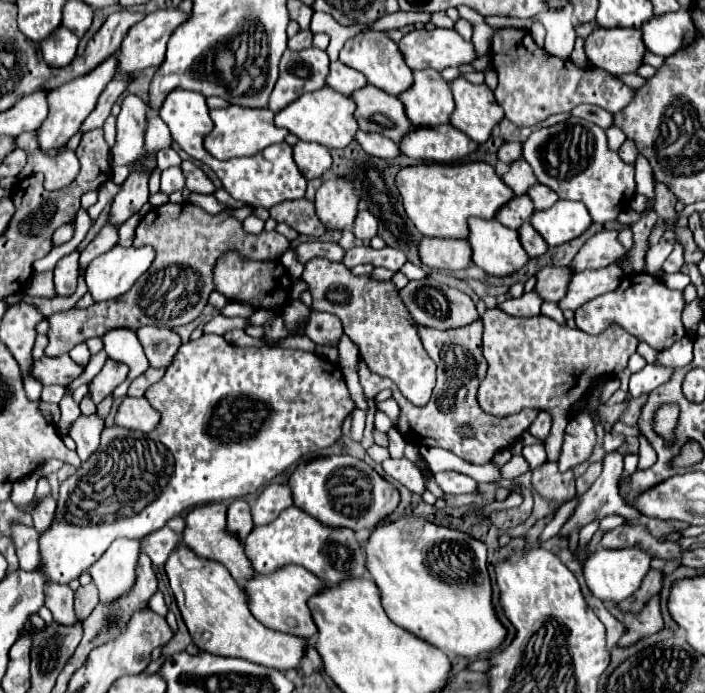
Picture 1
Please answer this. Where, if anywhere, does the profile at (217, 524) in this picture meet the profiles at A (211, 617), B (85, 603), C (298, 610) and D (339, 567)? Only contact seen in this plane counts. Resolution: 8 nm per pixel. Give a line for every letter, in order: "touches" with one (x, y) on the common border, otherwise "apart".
A: touches (214, 561)
B: apart
C: touches (248, 578)
D: touches (247, 558)

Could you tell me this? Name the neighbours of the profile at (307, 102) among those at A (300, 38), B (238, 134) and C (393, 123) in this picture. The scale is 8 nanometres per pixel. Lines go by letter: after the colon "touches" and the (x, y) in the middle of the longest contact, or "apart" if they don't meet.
A: apart
B: touches (279, 127)
C: touches (354, 112)

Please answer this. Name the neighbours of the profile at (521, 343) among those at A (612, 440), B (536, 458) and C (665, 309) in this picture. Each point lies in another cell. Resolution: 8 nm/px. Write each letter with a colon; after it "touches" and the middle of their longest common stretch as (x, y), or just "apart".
A: apart
B: touches (545, 451)
C: touches (607, 327)

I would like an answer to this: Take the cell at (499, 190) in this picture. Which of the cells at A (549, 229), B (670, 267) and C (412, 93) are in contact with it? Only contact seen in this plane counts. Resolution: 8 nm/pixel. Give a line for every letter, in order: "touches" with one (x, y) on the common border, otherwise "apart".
A: apart
B: apart
C: apart

